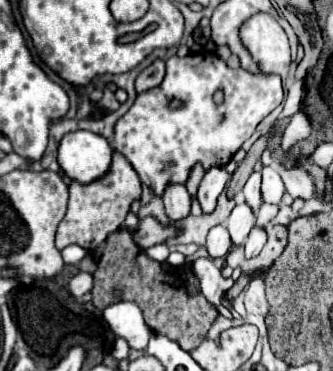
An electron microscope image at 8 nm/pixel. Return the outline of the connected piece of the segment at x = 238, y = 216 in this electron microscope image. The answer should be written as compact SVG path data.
M239 202L233 208L231 216L227 218L225 226L227 226L229 234L231 234L233 244L235 246L243 246L247 236L249 236L249 232L251 232L251 228L255 226L255 214L251 212L251 208L245 202Z

